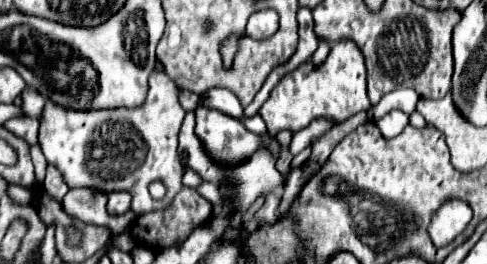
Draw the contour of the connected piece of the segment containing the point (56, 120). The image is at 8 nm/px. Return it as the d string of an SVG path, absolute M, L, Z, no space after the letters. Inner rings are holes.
M160 71L150 73L148 87L150 87L148 97L138 109L90 109L90 113L78 113L78 109L62 109L60 105L46 101L38 135L46 161L62 173L64 183L70 189L90 187L90 189L102 189L102 193L126 191L132 195L132 211L136 215L150 213L170 205L174 195L182 189L182 173L184 173L182 161L176 151L178 131L184 119L184 109L178 103L178 87L166 73ZM152 181L164 183L166 195L162 199L152 199L152 195L148 193L148 185Z

